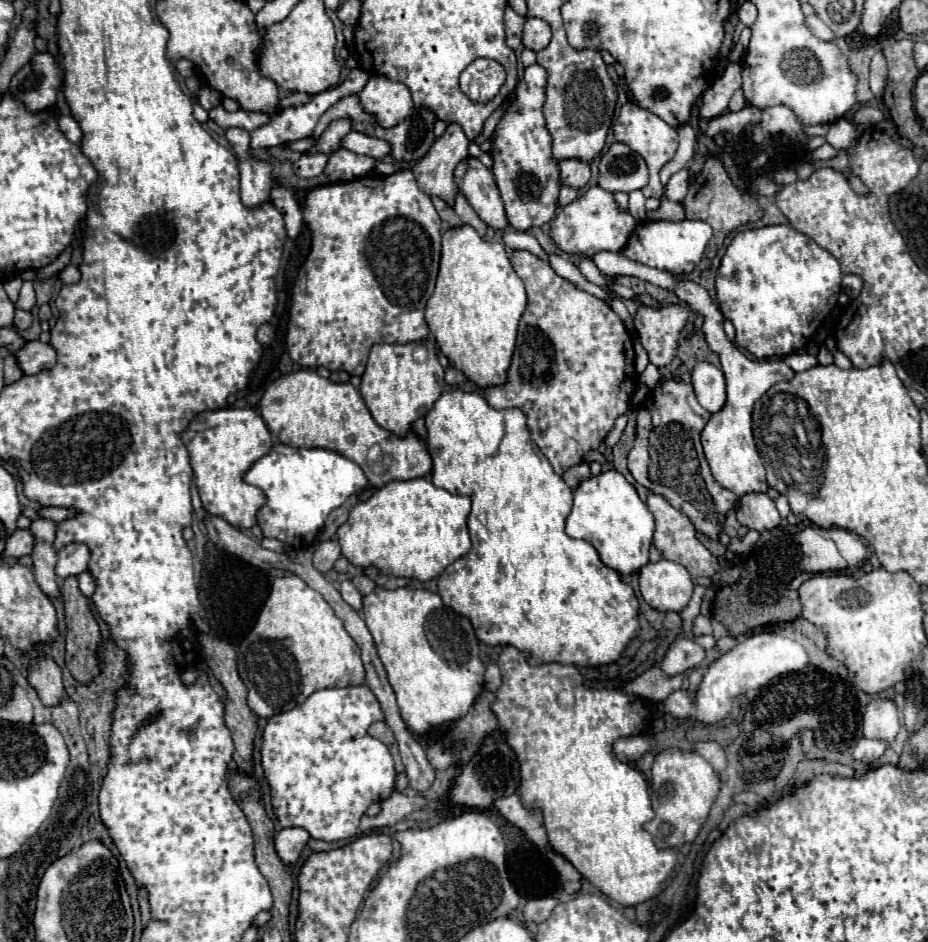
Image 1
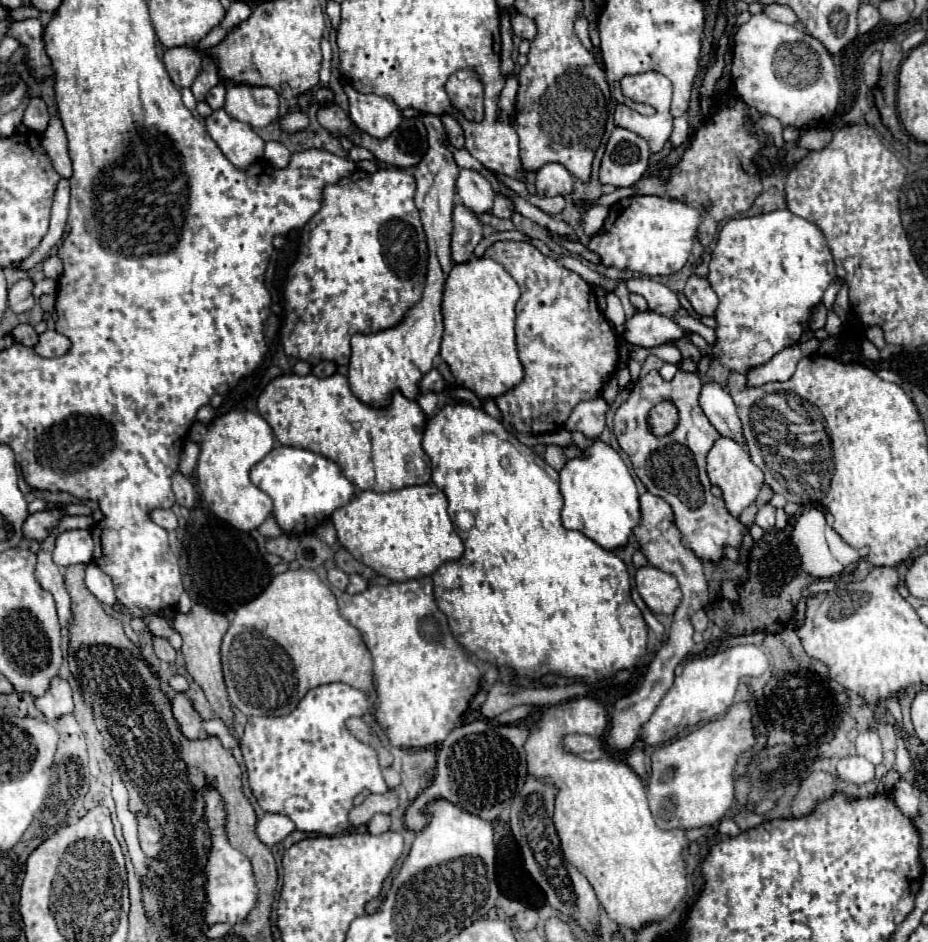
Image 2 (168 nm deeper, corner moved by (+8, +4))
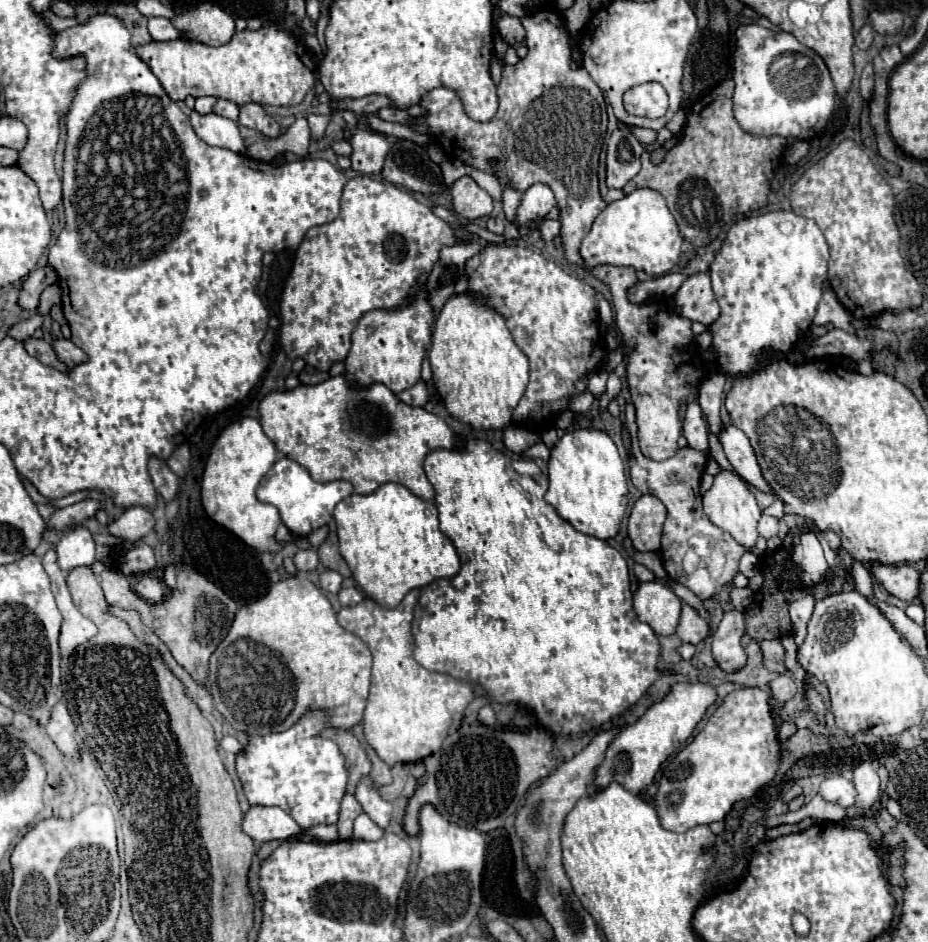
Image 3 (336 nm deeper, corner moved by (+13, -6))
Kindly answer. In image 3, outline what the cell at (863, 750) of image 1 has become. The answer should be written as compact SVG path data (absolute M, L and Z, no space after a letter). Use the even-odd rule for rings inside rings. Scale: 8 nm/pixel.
M832 775L824 779L820 785L820 795L824 801L836 803L840 807L852 807L856 801L856 791L852 781L844 779L842 775Z

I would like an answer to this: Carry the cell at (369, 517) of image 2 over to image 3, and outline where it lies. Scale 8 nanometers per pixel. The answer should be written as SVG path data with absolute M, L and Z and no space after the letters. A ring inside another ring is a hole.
M384 483L368 495L350 495L334 509L340 553L352 577L366 597L382 607L396 607L412 589L420 589L434 579L448 579L460 571L454 543L438 527L434 501L412 495L398 483Z

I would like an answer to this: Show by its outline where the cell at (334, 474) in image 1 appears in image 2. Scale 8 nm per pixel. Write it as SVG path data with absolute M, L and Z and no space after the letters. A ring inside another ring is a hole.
M277 445L273 447L253 469L251 469L251 481L265 491L273 501L273 517L283 533L287 535L309 535L313 529L335 509L349 503L349 499L355 493L355 487L347 481L341 467L307 449L299 447L285 447Z

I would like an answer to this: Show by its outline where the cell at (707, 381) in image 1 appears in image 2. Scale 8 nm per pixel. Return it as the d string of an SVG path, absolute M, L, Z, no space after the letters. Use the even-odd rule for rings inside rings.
M707 381L701 387L701 395L699 395L699 405L703 409L703 413L707 415L707 419L711 421L711 425L727 437L733 437L737 441L743 441L743 433L741 433L741 421L737 417L737 407L731 401L731 395L727 393L725 387L721 387L715 381Z

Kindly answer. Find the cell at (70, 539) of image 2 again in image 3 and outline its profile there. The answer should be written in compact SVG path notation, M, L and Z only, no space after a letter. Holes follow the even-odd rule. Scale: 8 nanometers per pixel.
M78 525L64 533L60 543L56 545L58 565L62 571L70 571L74 567L92 565L96 561L96 543L92 533Z

